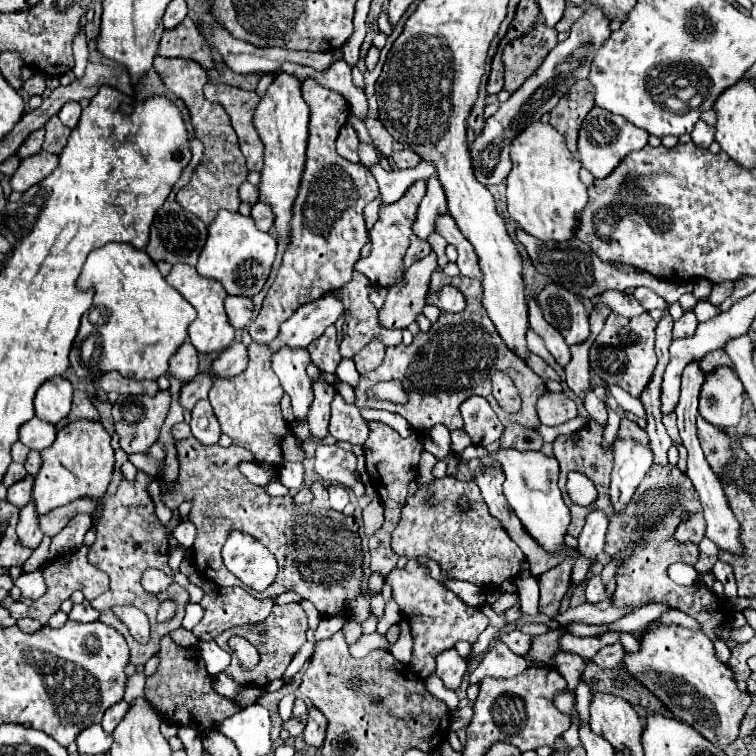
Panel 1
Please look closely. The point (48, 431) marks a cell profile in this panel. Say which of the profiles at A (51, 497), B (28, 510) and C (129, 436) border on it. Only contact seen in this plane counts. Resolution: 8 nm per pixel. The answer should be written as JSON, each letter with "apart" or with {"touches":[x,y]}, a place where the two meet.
{"A":{"touches":[52,442]},"B":"apart","C":"apart"}

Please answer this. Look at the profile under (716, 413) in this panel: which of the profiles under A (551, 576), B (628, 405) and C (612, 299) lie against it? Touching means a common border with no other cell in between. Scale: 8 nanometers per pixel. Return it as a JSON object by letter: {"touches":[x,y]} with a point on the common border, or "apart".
{"A":"apart","B":"apart","C":"apart"}

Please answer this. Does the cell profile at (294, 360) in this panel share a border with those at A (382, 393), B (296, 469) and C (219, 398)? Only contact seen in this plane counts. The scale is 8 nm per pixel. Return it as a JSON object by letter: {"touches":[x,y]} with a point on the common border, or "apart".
{"A":"apart","B":"apart","C":{"touches":[276,374]}}

